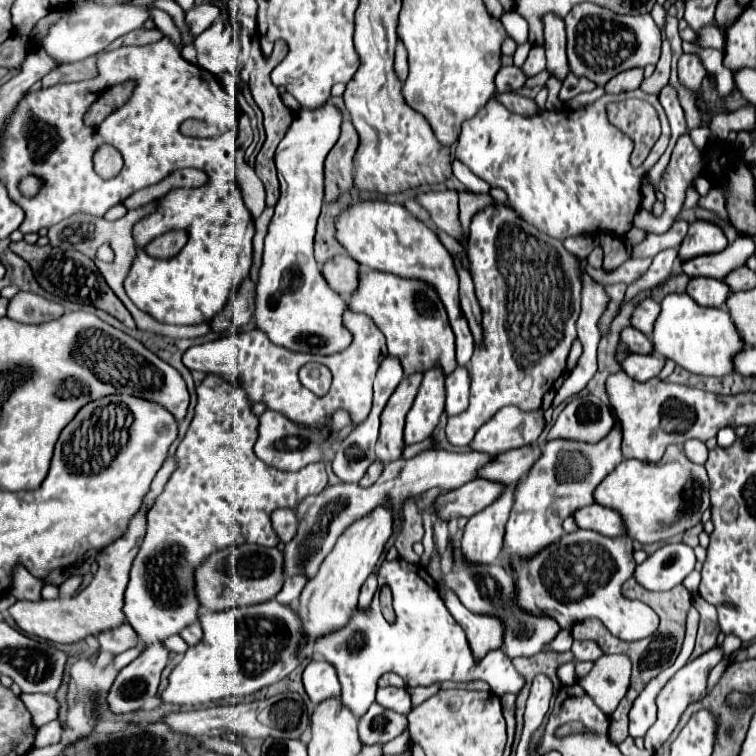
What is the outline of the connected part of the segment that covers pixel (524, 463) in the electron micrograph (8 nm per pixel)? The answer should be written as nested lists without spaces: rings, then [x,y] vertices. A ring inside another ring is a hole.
[[[522,446],[516,450],[508,450],[508,452],[498,454],[490,464],[486,464],[478,472],[478,476],[492,478],[496,482],[512,486],[530,472],[530,468],[540,456],[542,456],[540,446]]]

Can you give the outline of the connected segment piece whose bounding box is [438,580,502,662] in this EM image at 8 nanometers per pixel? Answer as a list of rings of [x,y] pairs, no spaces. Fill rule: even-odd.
[[[444,580],[438,582],[444,590],[444,604],[454,620],[464,628],[474,660],[480,662],[490,650],[502,646],[502,624],[492,616],[478,616],[468,612],[452,590],[446,590]]]

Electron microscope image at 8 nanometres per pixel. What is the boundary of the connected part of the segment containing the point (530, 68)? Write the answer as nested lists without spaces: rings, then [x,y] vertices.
[[[532,46],[530,56],[528,56],[528,60],[524,62],[522,70],[526,72],[526,76],[534,76],[534,74],[542,72],[544,68],[546,68],[546,54],[544,54],[544,48],[542,48],[542,46]]]

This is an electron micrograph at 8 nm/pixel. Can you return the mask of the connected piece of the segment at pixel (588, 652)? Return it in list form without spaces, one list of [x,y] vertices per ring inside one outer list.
[[[576,640],[572,646],[572,652],[574,652],[576,660],[590,660],[590,662],[604,656],[600,646],[594,640]]]

